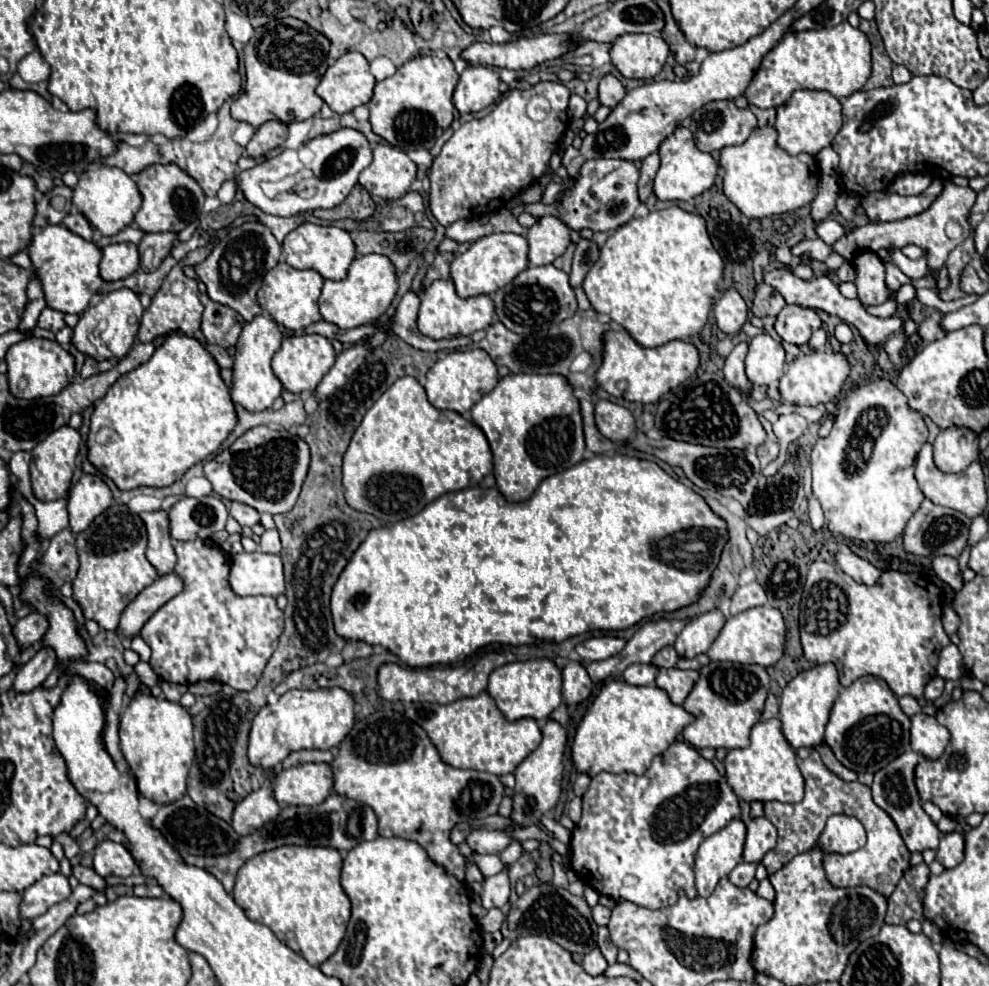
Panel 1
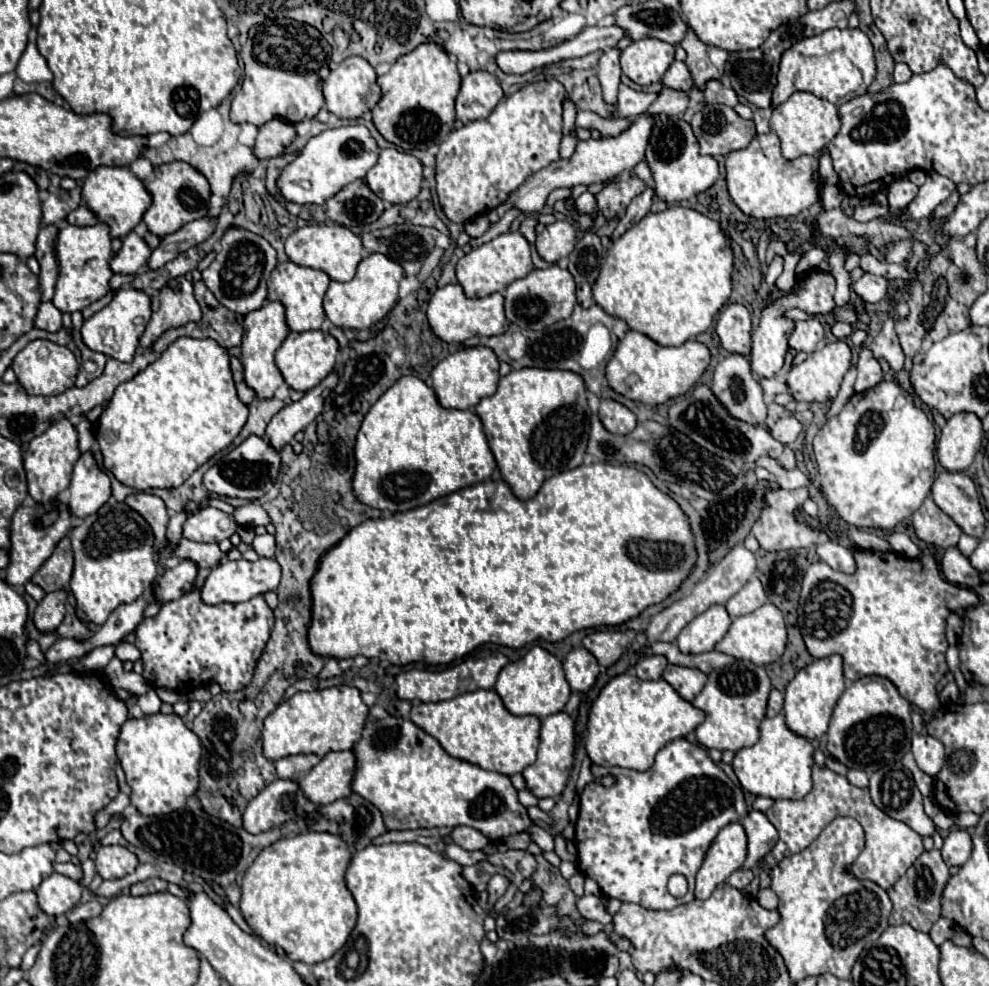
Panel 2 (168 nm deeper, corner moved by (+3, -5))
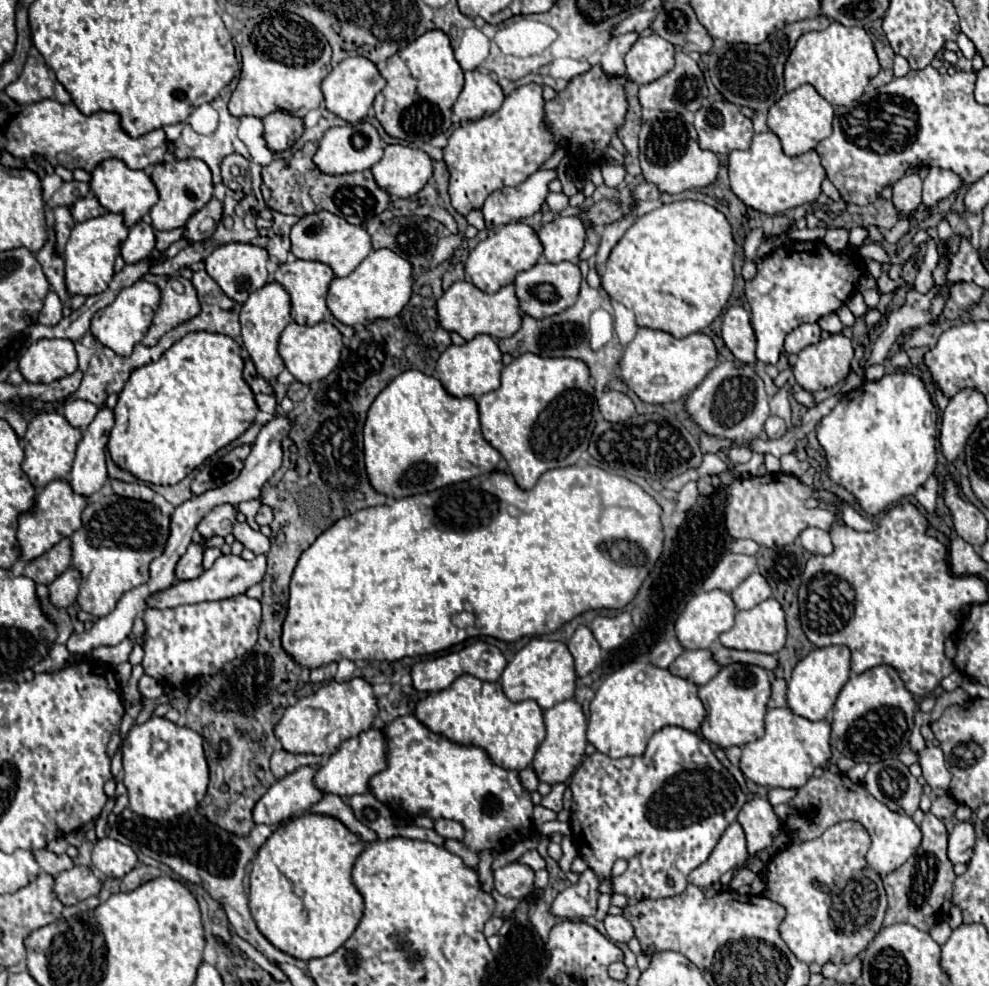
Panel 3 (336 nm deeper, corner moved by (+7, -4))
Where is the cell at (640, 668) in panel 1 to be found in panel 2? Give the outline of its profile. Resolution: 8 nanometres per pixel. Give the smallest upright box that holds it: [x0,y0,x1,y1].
[635,655,667,681]

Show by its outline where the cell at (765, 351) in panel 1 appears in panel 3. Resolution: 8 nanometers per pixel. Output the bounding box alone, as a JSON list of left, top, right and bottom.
[745,240,865,364]

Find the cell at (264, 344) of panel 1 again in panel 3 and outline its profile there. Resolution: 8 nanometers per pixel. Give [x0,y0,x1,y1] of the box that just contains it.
[241,282,291,380]

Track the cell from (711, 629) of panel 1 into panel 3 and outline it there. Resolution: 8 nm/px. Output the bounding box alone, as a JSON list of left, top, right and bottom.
[675,590,735,648]

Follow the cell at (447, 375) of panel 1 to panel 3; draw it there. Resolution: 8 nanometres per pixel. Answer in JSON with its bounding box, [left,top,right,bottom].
[437,334,503,398]

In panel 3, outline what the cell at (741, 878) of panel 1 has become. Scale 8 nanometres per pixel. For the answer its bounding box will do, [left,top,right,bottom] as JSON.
[731,868,755,890]

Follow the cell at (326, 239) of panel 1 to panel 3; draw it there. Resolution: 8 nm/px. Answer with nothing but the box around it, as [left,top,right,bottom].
[291,210,371,276]

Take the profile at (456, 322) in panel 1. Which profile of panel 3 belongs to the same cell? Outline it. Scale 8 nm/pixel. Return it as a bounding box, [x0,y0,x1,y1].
[437,280,521,340]

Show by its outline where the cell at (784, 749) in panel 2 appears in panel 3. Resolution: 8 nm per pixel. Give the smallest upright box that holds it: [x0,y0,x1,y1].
[741,706,831,788]

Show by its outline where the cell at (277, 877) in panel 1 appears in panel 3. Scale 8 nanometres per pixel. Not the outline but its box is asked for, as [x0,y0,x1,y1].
[249,812,367,962]

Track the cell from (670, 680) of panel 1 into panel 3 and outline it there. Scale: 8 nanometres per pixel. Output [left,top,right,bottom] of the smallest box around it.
[669,650,721,686]

